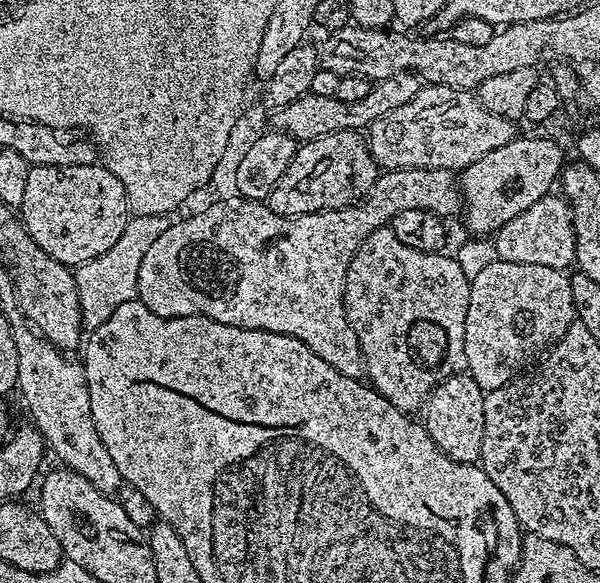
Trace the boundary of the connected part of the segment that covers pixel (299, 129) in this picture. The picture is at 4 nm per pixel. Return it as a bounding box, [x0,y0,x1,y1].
[280,72,420,142]

